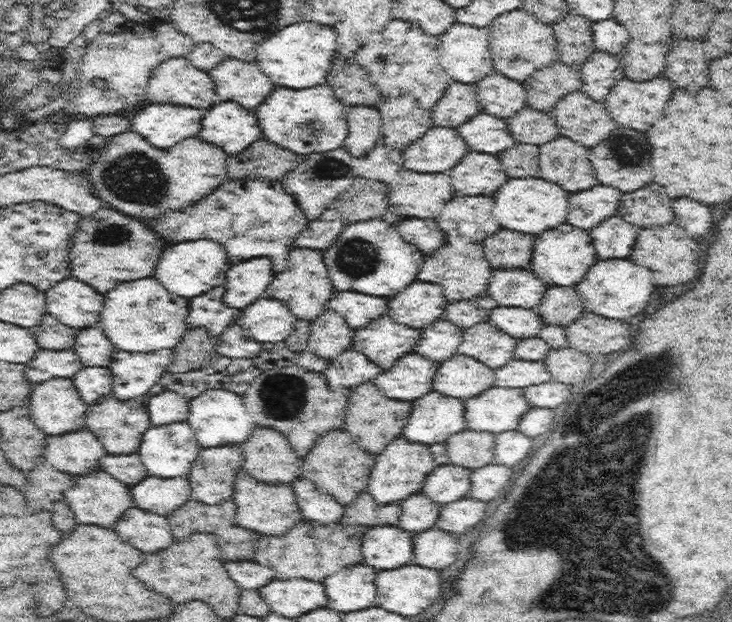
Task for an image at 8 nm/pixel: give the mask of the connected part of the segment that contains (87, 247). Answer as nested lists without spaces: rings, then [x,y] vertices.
[[[104,206],[95,216],[84,217],[70,250],[74,279],[86,282],[98,292],[106,294],[116,286],[140,278],[150,278],[169,243],[146,221],[132,218],[118,210]]]

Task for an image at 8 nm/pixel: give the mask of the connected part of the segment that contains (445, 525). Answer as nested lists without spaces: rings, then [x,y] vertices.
[[[469,496],[441,505],[440,510],[440,516],[435,526],[446,532],[452,532],[452,534],[472,532],[486,516],[486,504]]]

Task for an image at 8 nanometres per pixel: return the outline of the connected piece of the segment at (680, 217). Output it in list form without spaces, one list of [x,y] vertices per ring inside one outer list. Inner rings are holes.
[[[678,200],[674,206],[674,216],[674,224],[682,226],[688,236],[706,236],[714,226],[712,210],[694,200]]]

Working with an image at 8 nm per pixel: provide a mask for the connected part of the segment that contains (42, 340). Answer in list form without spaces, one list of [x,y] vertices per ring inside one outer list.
[[[50,313],[44,316],[37,327],[31,329],[38,338],[40,348],[44,350],[62,352],[62,350],[74,349],[77,342],[78,330],[62,324]]]

